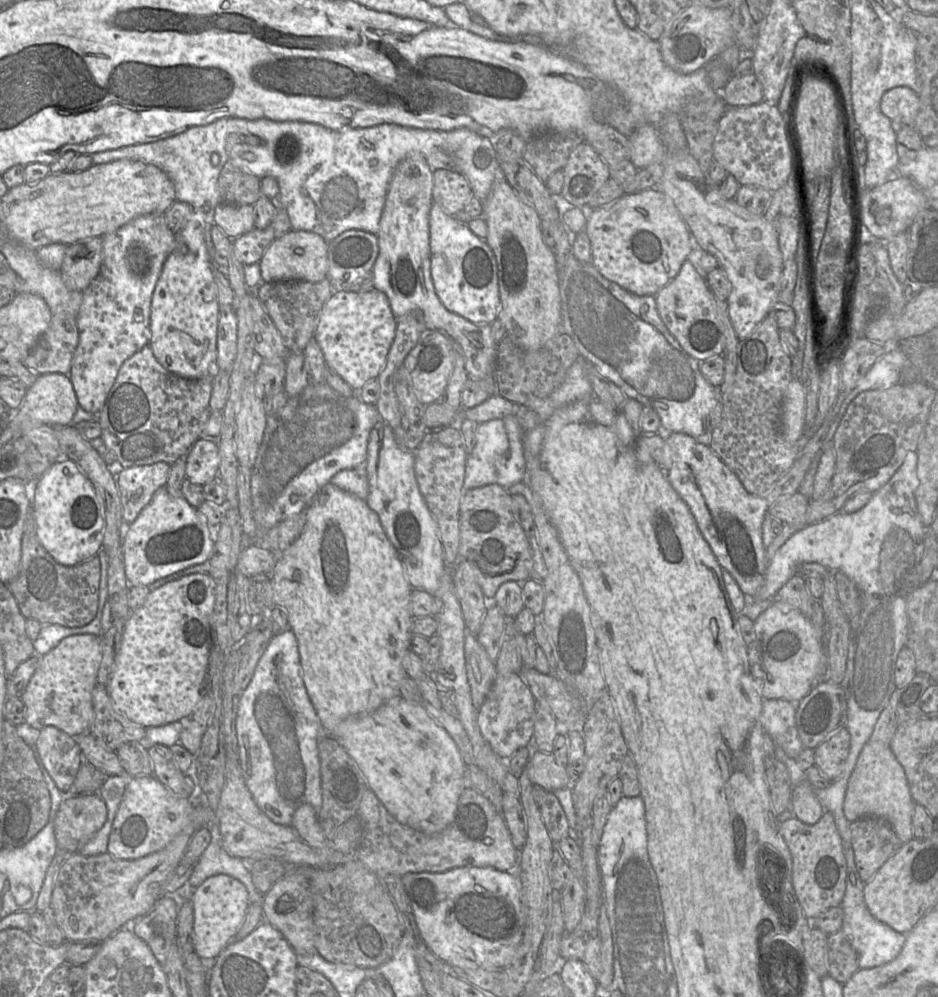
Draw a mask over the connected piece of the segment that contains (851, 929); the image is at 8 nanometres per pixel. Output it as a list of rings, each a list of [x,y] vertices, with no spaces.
[[[843,844],[843,850],[846,860],[846,887],[841,901],[843,909],[841,930],[847,935],[857,953],[857,963],[860,968],[872,968],[884,965],[899,955],[906,941],[907,934],[895,931],[870,913],[864,900],[865,882],[861,880],[856,869],[851,844]]]

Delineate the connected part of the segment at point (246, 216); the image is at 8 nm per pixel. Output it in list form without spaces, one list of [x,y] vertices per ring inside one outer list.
[[[220,202],[214,210],[214,224],[228,238],[236,239],[254,228],[254,207]]]

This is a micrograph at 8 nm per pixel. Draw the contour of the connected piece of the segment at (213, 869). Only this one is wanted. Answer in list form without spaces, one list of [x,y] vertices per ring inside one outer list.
[[[217,823],[209,824],[208,827],[211,833],[211,841],[194,865],[188,880],[189,886],[195,888],[210,876],[227,874],[245,885],[248,890],[250,903],[262,904],[265,894],[257,890],[251,871],[247,866],[252,861],[242,860],[226,852],[221,843],[221,835]]]

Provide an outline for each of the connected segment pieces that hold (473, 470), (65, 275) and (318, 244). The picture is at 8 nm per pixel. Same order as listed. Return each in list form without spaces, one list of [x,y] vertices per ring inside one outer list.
[[[494,419],[479,424],[475,447],[467,458],[464,491],[490,484],[498,484],[508,489],[516,483],[525,481],[526,461],[520,462],[521,466],[516,466],[511,458],[509,438],[503,419]]]
[[[93,237],[67,245],[59,272],[66,285],[83,292],[98,275],[102,263],[102,238]]]
[[[291,230],[274,240],[265,250],[258,262],[262,282],[276,282],[285,280],[304,280],[320,282],[328,277],[329,243],[320,235],[301,230]]]

